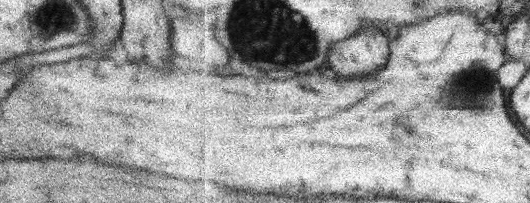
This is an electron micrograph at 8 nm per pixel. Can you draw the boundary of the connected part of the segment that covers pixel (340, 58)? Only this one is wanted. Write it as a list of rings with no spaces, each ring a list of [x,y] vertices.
[[[365,22],[363,31],[357,32],[357,35],[349,36],[347,39],[333,42],[330,51],[331,65],[328,65],[331,73],[339,73],[339,75],[345,75],[345,77],[368,76],[373,72],[382,70],[387,63],[390,62],[392,54],[391,42],[392,40],[387,37],[385,31],[382,31],[382,27],[373,22]]]

